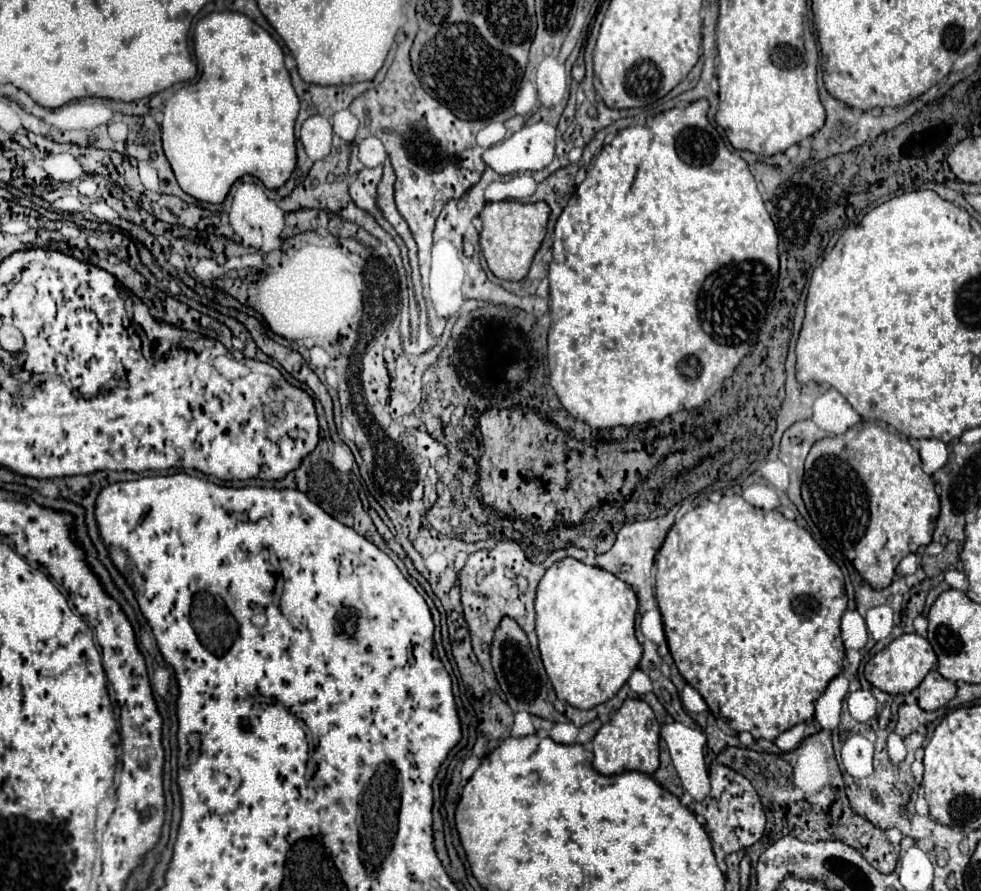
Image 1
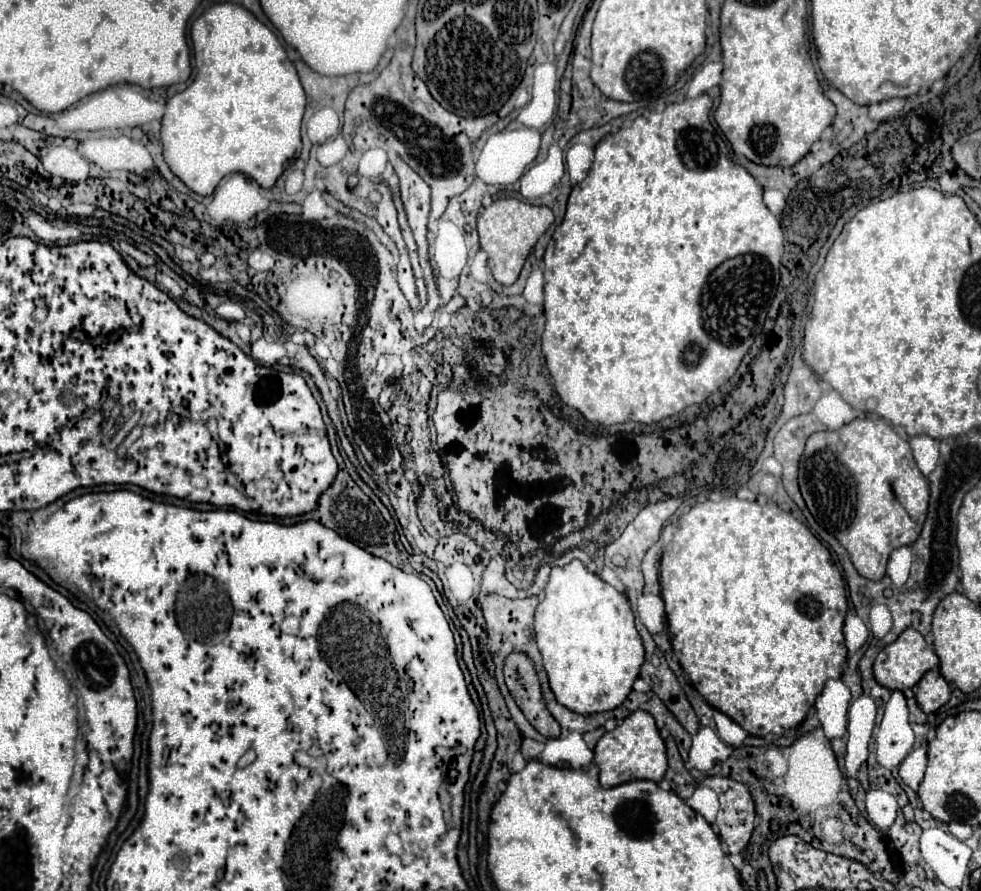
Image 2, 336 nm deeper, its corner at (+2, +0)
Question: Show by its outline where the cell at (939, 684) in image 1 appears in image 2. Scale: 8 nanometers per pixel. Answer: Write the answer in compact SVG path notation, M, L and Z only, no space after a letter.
M937 668L929 670L921 682L915 686L915 698L919 708L929 714L939 710L943 704L947 704L947 700L951 698L951 686L949 682L939 674Z

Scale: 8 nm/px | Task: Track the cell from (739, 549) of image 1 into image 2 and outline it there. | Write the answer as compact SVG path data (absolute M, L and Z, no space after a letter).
M735 496L723 498L719 502L703 502L695 504L685 516L679 518L679 528L673 540L665 546L661 568L659 568L659 584L661 584L661 598L665 602L665 616L667 632L671 638L671 650L679 660L685 674L693 680L693 686L705 700L741 724L753 736L767 736L777 734L781 736L785 730L795 728L803 722L807 712L813 708L815 698L821 694L825 682L829 678L841 678L843 662L847 658L845 638L843 638L843 620L848 611L847 596L845 596L845 582L838 566L833 562L832 554L823 546L811 530L793 518L789 512L781 510L775 502L759 504L751 500L739 500Z

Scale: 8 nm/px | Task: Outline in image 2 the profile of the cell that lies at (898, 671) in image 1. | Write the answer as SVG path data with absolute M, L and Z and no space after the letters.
M907 628L893 644L885 646L877 654L873 664L873 674L875 674L875 680L889 690L907 690L907 688L913 688L921 680L921 676L931 668L935 668L937 664L939 664L939 658L935 650L925 642L925 638L917 630Z

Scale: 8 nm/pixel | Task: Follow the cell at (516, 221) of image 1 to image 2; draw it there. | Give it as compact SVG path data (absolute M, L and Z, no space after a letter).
M499 198L479 214L479 220L477 220L479 244L487 252L493 278L499 284L511 286L519 278L519 272L521 272L531 248L535 246L539 236L551 224L553 224L551 208L531 206L531 204L525 204L525 202L517 200L517 198Z

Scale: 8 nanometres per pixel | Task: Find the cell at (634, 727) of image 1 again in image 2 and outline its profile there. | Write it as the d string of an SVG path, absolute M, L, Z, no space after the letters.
M637 710L627 716L613 732L605 732L595 746L595 764L599 766L599 780L603 788L613 788L631 780L661 782L667 770L667 754L653 716Z

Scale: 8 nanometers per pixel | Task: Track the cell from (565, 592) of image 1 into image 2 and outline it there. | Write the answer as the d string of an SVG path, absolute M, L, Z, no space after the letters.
M573 560L561 568L551 570L545 596L535 612L535 634L543 668L549 676L549 686L561 706L577 714L597 714L613 710L625 702L643 666L643 642L635 628L635 616L627 596L617 592L611 584L603 582L597 574L589 572L583 562Z

